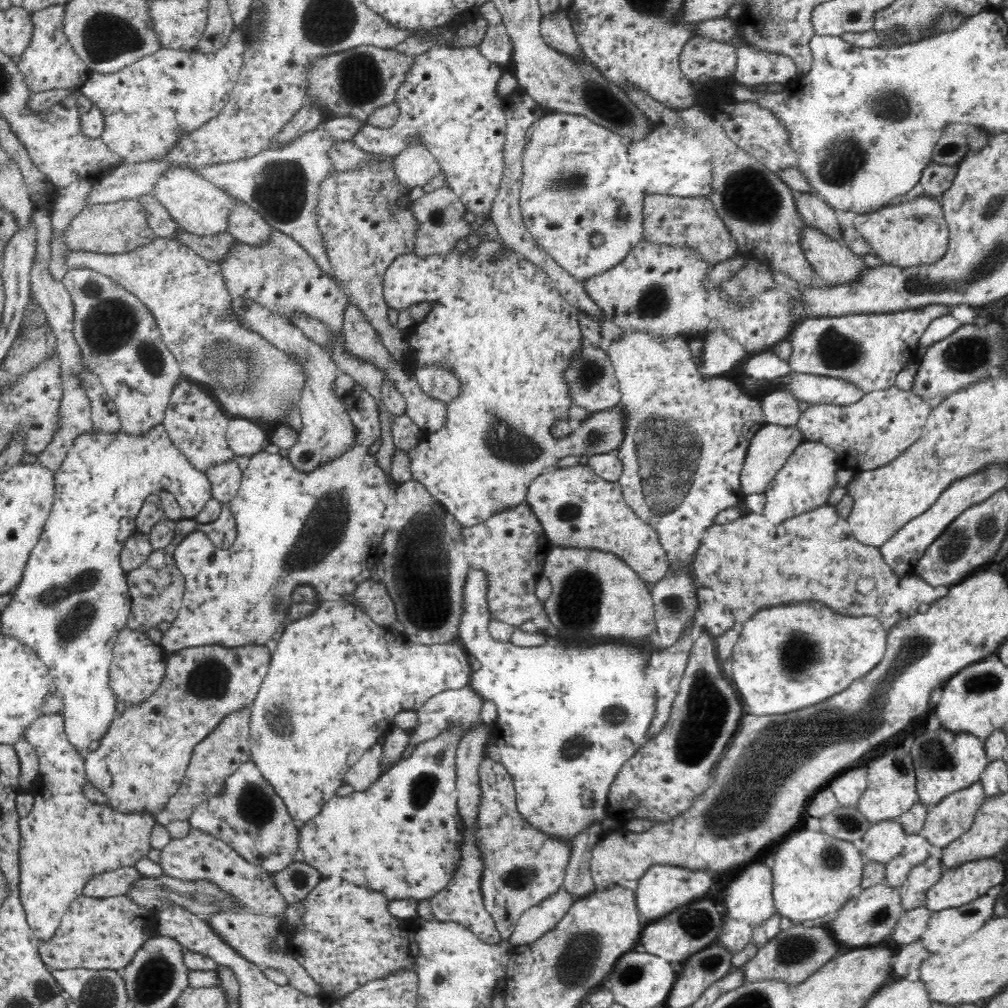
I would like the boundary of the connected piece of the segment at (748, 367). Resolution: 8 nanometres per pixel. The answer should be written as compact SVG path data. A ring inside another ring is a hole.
M770 349L750 355L744 364L745 375L768 380L793 373L789 362Z

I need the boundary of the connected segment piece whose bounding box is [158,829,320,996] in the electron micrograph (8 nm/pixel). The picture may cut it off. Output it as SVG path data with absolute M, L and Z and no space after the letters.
M191 829L184 838L171 839L160 852L158 863L164 875L186 881L208 881L232 897L232 908L222 908L204 919L228 947L262 970L281 970L288 976L289 985L306 995L315 996L320 992L320 985L295 956L277 945L279 926L289 903L277 889L272 872L250 864L224 841L198 829Z

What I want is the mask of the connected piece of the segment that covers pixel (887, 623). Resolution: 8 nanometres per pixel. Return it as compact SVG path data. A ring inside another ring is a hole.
M829 504L793 516L777 525L763 520L761 514L750 512L726 524L712 524L704 531L690 566L700 587L722 590L728 596L728 608L739 623L768 606L812 600L818 600L844 616L874 616L888 630L900 618L898 582L901 579L886 564L879 547L856 540L850 523L838 514L835 506ZM860 578L874 581L874 589L870 590L870 594L859 594L856 590L856 582Z

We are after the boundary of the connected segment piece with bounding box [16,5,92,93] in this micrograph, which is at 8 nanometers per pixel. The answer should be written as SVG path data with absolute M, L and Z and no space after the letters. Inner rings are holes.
M52 5L43 11L31 13L32 38L26 50L20 54L16 69L24 75L24 81L32 93L40 93L53 89L71 91L81 88L88 80L92 70L74 52L63 31L64 5Z

